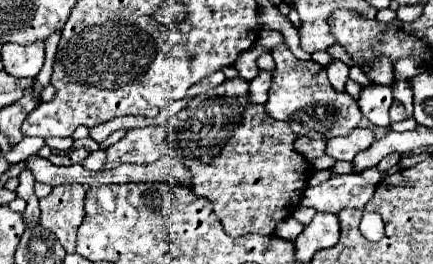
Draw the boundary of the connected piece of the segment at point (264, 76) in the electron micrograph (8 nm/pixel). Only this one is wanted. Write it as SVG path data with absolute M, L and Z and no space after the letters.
M261 71L253 81L251 81L251 87L249 87L249 95L251 95L251 101L253 103L265 103L267 101L267 91L273 83L273 73L271 71Z

